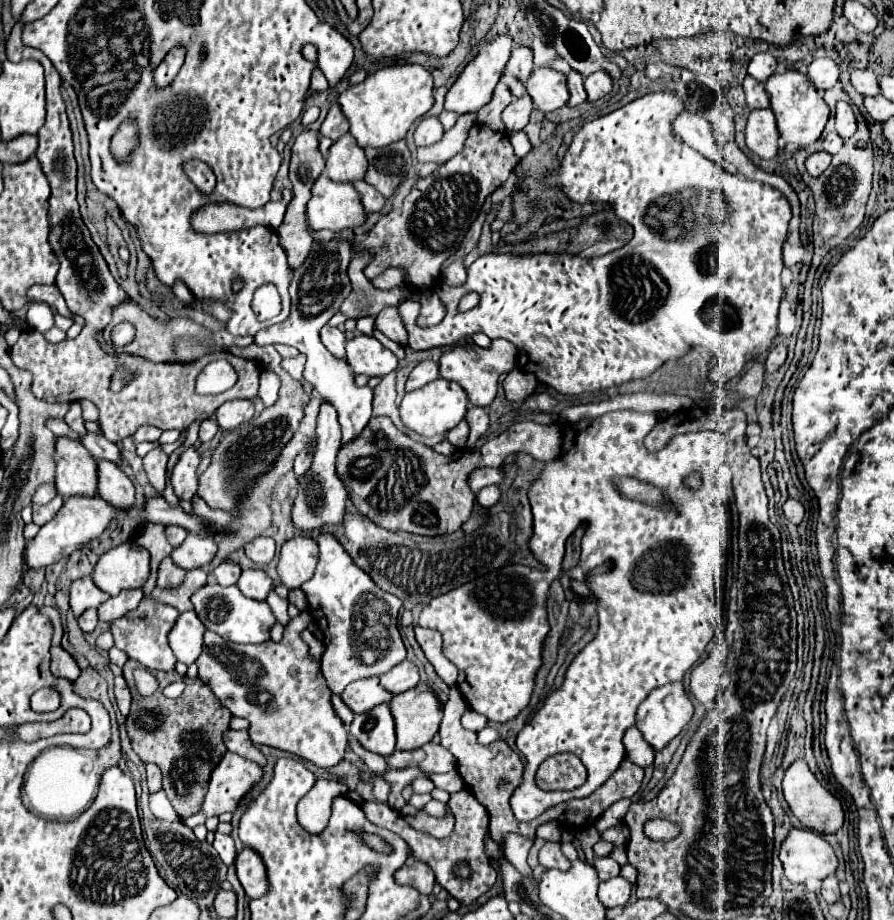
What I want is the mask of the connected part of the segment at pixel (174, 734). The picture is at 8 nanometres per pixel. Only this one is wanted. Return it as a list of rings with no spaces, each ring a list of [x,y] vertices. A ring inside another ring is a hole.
[[[151,671],[151,675],[163,683],[159,685],[157,699],[141,697],[137,689],[131,687],[133,705],[131,713],[127,715],[125,727],[131,739],[133,751],[139,755],[141,761],[153,761],[163,771],[163,789],[177,811],[179,819],[185,821],[187,817],[201,811],[201,805],[207,795],[207,783],[211,771],[217,767],[221,757],[225,755],[223,733],[229,729],[231,713],[221,707],[219,699],[213,697],[209,687],[201,679],[189,679],[187,675],[181,677],[175,671]],[[173,681],[187,683],[187,689],[177,699],[163,697],[163,687]]]

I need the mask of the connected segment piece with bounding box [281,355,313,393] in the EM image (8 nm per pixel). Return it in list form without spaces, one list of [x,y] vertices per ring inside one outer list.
[[[297,355],[297,357],[293,357],[293,359],[283,359],[281,361],[281,367],[293,377],[293,379],[297,379],[303,387],[305,387],[305,391],[307,393],[311,393],[313,391],[313,387],[309,387],[309,383],[303,379],[303,367],[305,367],[305,355]]]

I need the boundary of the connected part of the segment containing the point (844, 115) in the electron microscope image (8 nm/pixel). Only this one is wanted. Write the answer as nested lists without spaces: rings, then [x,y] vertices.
[[[839,101],[839,103],[837,103],[837,111],[835,111],[835,129],[837,129],[839,137],[843,137],[843,139],[851,137],[853,131],[857,129],[855,113],[853,113],[851,105],[845,103],[845,101]]]

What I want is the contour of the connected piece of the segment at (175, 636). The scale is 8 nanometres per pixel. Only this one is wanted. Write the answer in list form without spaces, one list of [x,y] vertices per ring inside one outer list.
[[[185,611],[177,617],[173,629],[169,631],[169,647],[173,649],[177,661],[191,665],[203,651],[205,627],[197,619],[195,611]]]

